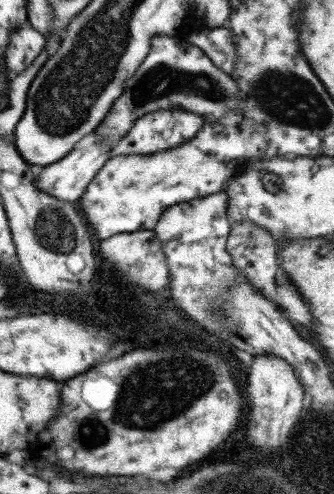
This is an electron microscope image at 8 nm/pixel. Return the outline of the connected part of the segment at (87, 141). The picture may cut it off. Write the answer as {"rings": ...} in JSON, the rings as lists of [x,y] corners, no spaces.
{"rings":[[[86,134],[82,139],[78,140],[78,143],[72,147],[72,150],[63,159],[39,167],[35,187],[46,195],[55,197],[58,201],[71,203],[78,199],[86,185],[89,184],[88,181],[94,177],[94,173],[100,171],[100,167],[110,158],[108,157],[110,151],[108,151],[108,147],[104,143],[106,141],[100,141],[94,135]]]}

